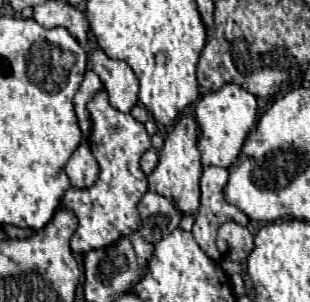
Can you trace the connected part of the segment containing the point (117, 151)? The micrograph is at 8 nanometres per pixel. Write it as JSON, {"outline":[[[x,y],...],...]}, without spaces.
{"outline":[[[100,90],[88,102],[88,112],[92,118],[88,144],[100,164],[100,178],[90,188],[70,188],[62,196],[62,204],[70,208],[78,218],[78,230],[70,240],[74,254],[102,250],[116,244],[122,236],[134,234],[140,226],[138,202],[148,190],[146,174],[140,168],[140,156],[150,148],[150,136],[144,124],[134,120],[130,114],[122,114],[112,108],[104,90]]]}

